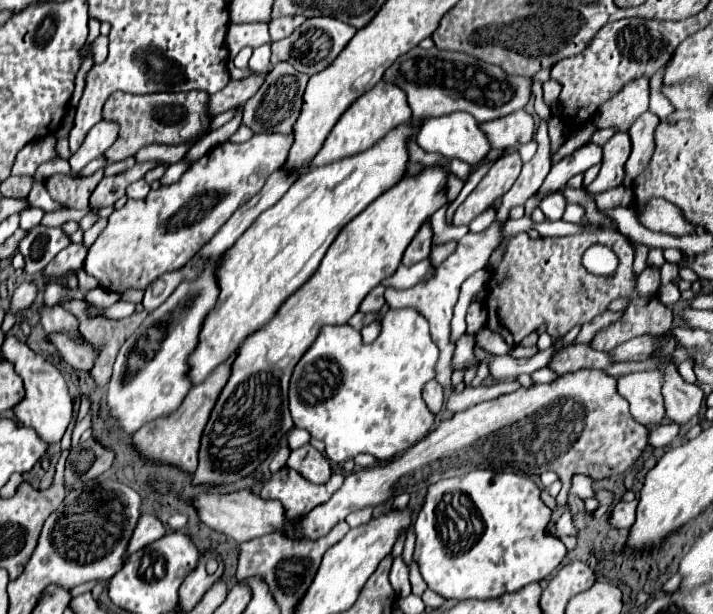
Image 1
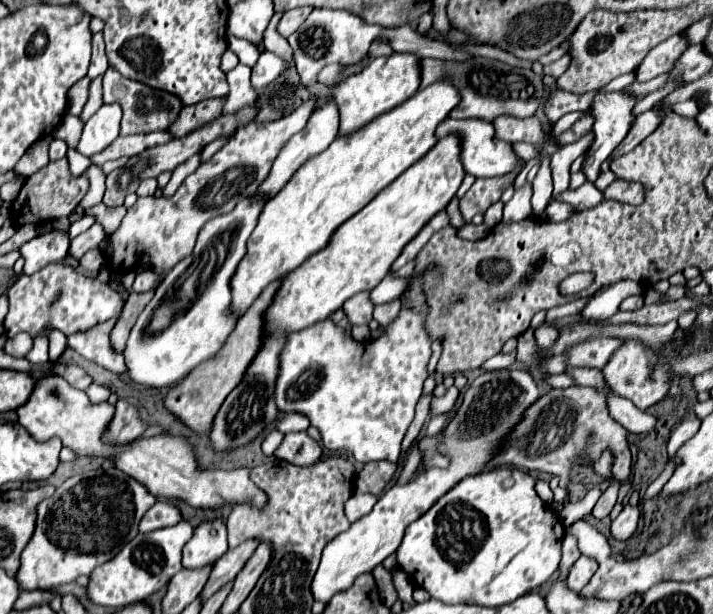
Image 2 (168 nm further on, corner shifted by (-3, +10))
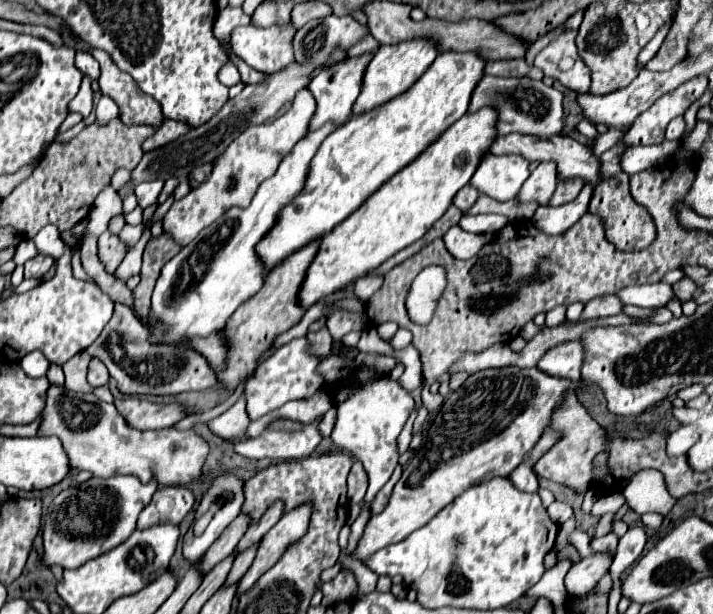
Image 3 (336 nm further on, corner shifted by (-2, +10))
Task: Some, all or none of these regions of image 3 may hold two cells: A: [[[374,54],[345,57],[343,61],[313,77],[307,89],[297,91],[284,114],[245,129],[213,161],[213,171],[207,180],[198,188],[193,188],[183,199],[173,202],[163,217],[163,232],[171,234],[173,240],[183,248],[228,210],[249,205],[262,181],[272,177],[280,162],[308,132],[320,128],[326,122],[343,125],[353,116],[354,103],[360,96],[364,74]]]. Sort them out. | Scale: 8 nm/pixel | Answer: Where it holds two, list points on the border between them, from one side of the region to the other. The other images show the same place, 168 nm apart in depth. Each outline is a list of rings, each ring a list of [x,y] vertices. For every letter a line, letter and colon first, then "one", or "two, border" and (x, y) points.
A: two, border (306, 89), (316, 101), (316, 108), (309, 120), (309, 131)

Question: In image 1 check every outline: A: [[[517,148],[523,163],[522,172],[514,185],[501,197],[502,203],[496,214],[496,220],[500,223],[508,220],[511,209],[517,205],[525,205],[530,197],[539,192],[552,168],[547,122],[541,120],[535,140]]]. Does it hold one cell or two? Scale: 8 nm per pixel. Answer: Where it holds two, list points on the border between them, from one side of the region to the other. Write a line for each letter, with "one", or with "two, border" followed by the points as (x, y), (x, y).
A: two, border (535, 140), (535, 153), (523, 164)

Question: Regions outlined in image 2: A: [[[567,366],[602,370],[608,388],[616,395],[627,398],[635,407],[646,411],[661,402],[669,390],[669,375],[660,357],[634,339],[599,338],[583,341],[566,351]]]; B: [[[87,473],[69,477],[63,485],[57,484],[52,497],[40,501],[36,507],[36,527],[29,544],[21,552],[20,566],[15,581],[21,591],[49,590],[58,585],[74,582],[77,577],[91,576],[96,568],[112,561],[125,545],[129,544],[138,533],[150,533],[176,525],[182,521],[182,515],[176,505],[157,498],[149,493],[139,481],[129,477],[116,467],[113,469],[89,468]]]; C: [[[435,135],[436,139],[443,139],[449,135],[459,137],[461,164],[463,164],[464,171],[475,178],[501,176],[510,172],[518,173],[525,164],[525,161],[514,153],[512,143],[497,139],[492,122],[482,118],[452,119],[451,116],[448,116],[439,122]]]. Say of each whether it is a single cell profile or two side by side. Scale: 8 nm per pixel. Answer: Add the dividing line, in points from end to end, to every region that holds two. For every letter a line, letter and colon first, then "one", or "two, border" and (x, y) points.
A: two, border (624, 340), (602, 367), (602, 370)
B: two, border (157, 500), (140, 518), (139, 531)
C: one

